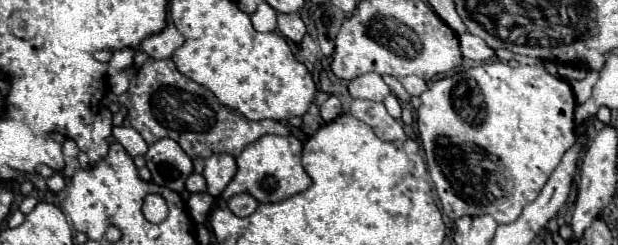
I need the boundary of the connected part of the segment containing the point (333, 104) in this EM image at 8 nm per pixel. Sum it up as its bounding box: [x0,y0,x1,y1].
[321,95,341,121]

